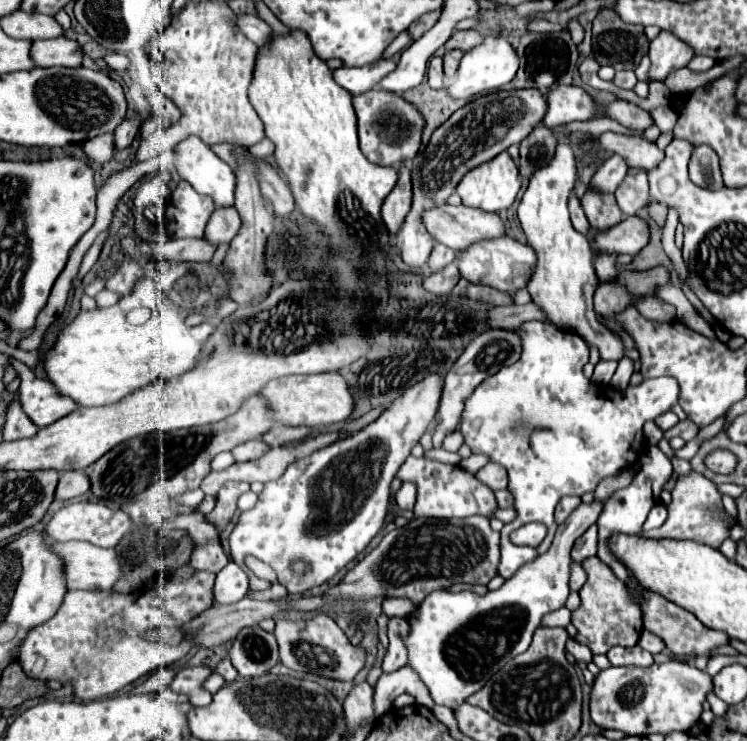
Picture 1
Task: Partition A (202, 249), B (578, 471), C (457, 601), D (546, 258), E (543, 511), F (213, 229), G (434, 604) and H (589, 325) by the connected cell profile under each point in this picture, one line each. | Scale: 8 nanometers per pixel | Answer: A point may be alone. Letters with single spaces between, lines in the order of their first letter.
A
B E
C G
D H
F

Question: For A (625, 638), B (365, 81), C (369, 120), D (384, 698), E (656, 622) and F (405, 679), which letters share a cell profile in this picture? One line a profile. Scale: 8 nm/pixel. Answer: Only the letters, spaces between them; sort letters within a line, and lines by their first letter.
A
B
C
D F
E

